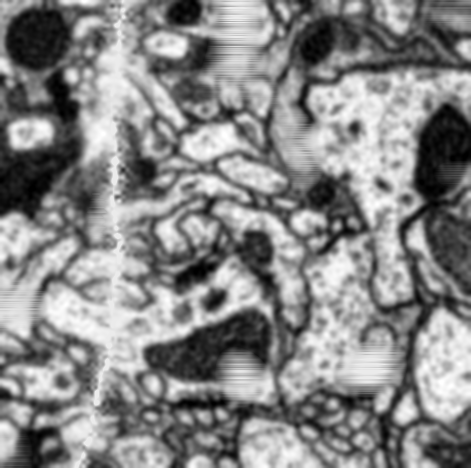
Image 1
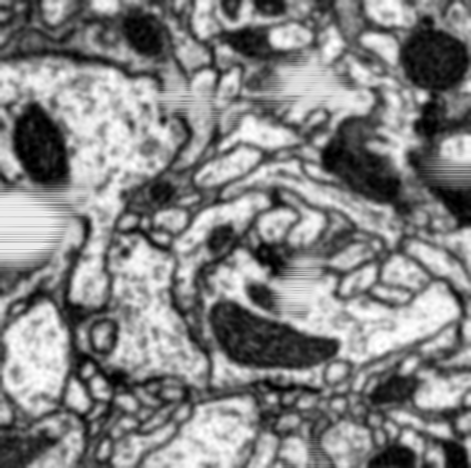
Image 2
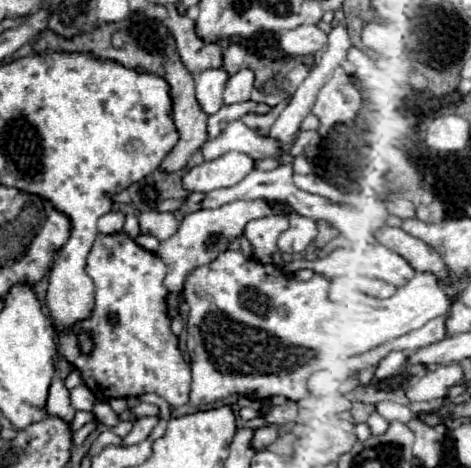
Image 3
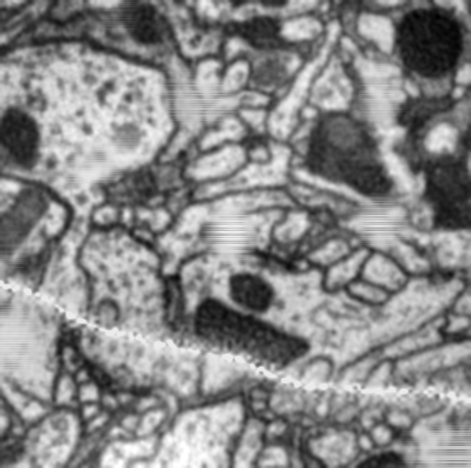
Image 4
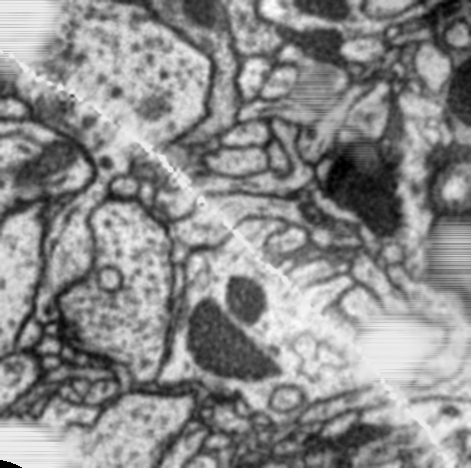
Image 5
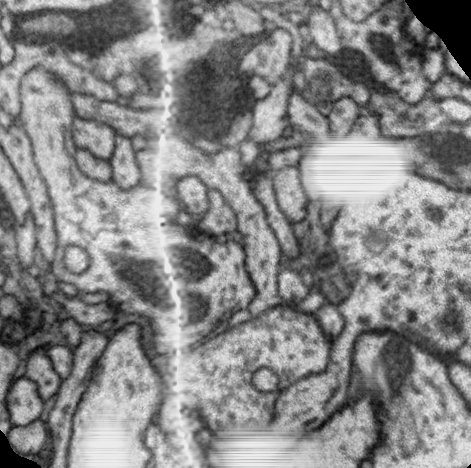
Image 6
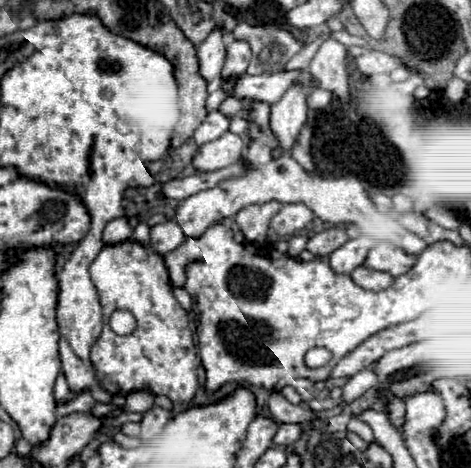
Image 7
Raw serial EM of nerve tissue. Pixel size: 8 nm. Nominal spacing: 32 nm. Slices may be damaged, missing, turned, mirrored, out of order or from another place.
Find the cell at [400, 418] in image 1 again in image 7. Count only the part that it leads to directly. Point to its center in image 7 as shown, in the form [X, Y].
[63, 394]

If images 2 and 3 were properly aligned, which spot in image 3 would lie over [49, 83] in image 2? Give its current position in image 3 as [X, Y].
[60, 85]

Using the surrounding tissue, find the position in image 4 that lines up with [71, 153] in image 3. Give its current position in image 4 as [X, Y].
[67, 145]

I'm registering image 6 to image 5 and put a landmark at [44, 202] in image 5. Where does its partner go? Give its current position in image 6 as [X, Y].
[362, 400]

